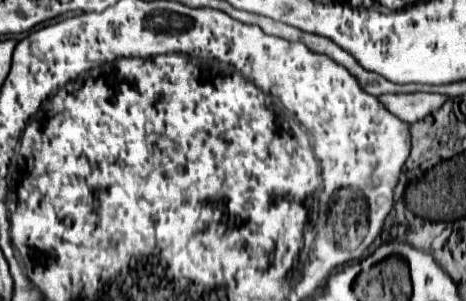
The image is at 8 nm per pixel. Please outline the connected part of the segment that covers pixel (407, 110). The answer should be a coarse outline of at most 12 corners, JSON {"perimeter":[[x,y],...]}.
{"perimeter":[[384,94],[380,100],[404,122],[418,122],[448,96]]}

